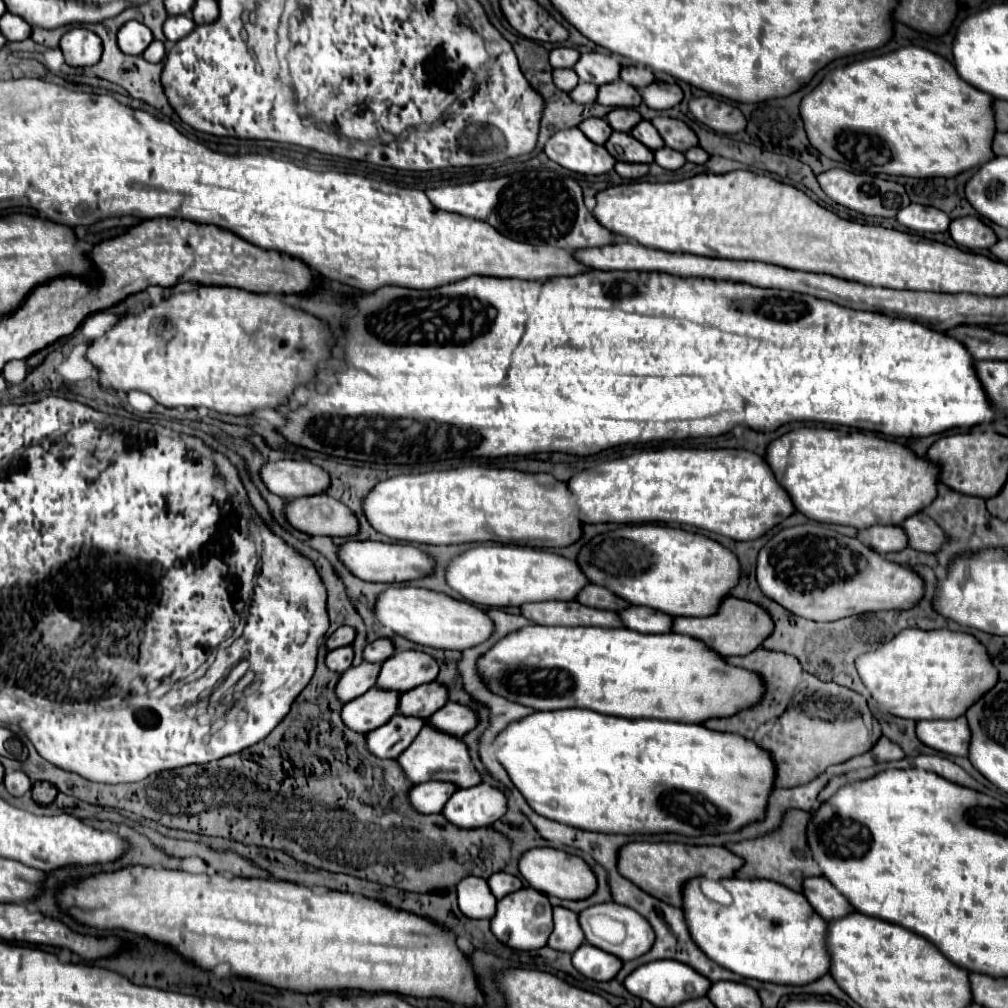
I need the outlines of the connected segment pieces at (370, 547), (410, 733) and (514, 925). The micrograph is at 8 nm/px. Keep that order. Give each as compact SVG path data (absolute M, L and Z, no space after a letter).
M348 540L340 546L336 546L338 560L360 580L366 582L406 582L414 578L422 578L424 574L432 572L432 558L428 554L420 552L418 548L410 544L384 544L384 542L360 542L360 540Z
M396 714L390 722L366 736L366 748L380 760L396 760L398 754L402 754L404 748L412 744L422 724L424 720L420 718L400 718L400 714Z
M522 888L504 896L498 900L496 914L490 918L490 930L502 944L516 950L536 950L546 946L548 934L552 932L552 906L548 896L532 888Z

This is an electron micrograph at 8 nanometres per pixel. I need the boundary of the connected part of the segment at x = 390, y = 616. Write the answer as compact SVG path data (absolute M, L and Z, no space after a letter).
M386 588L376 598L374 616L378 624L410 642L444 650L464 650L484 642L492 634L492 622L484 610L424 588Z

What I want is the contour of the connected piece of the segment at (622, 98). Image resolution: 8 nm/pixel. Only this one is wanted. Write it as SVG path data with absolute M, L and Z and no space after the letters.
M614 80L614 82L602 84L598 88L596 102L602 106L612 106L612 108L636 108L642 102L642 98L634 86Z

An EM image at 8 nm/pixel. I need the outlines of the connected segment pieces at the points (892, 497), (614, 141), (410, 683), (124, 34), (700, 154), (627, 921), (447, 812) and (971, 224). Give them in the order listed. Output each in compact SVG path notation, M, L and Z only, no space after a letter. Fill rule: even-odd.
M796 428L766 446L766 462L772 468L778 484L788 490L788 496L798 512L806 518L824 524L842 524L852 528L868 528L874 524L896 524L908 514L920 512L936 498L938 468L928 460L914 456L908 448L858 430L844 428Z
M614 132L606 140L604 148L608 148L608 152L616 160L622 160L622 162L644 162L644 164L654 162L652 150L648 150L644 144L636 142L636 138L632 138L626 132Z
M416 650L398 652L382 664L382 670L376 680L376 688L408 692L414 686L432 682L436 674L438 674L438 664L428 654Z
M130 20L118 30L118 46L124 54L142 54L152 40L152 32L138 20Z
M694 146L694 148L686 150L686 152L684 152L684 156L686 156L686 160L688 160L688 162L694 162L694 164L704 164L704 162L708 160L708 154L706 154L700 146Z
M604 902L604 904L596 904L596 906L590 906L590 908L584 908L580 912L580 916L578 916L578 922L580 922L580 928L582 928L588 944L614 954L622 962L638 958L640 954L646 954L648 946L652 946L654 934L652 934L652 928L648 926L648 920L642 918L640 914L636 914L632 908L616 904L616 902ZM594 914L604 914L604 916L610 916L610 918L622 922L626 926L624 942L622 944L610 944L606 940L598 938L592 932L590 924L588 924L588 918L594 916Z
M478 784L456 790L442 808L442 816L458 828L492 826L506 812L506 798L498 788Z
M964 216L964 218L952 220L950 236L958 246L968 248L968 250L990 248L992 244L996 244L994 230L974 216Z

